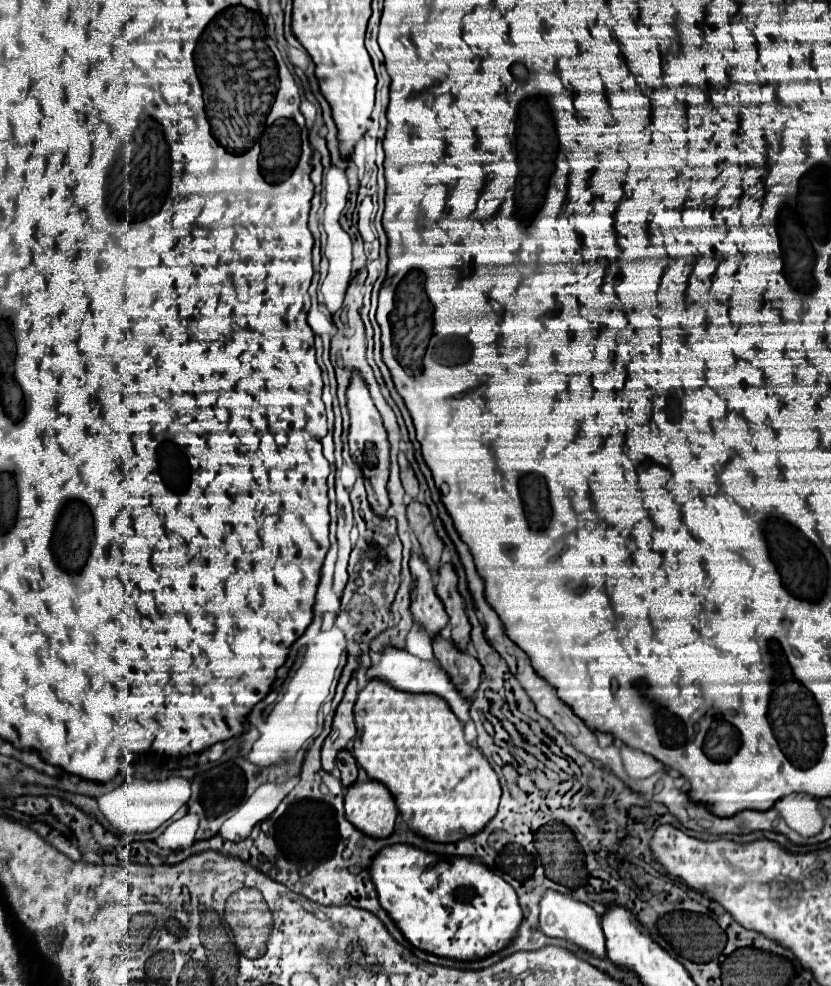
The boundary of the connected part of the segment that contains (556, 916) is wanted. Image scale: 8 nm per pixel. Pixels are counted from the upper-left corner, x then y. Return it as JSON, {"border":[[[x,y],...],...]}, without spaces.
{"border":[[[547,890],[543,900],[541,900],[539,928],[549,938],[565,938],[565,940],[577,944],[579,948],[583,948],[585,952],[589,952],[597,958],[607,958],[605,936],[603,936],[603,930],[601,930],[599,916],[595,916],[595,910],[587,908],[587,904],[579,904],[577,900],[571,900],[571,896],[563,896],[559,892]]]}

